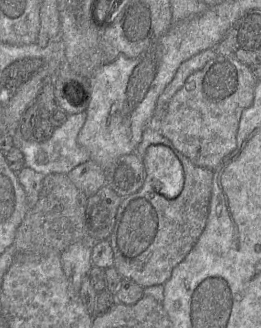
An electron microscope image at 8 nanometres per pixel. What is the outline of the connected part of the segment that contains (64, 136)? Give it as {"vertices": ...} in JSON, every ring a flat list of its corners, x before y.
{"vertices":[[86,112,67,115,66,121,54,128,45,142,21,137,20,147,25,165,43,176,52,173,69,174,76,166,90,159,89,153,79,146,78,134,86,120]]}

